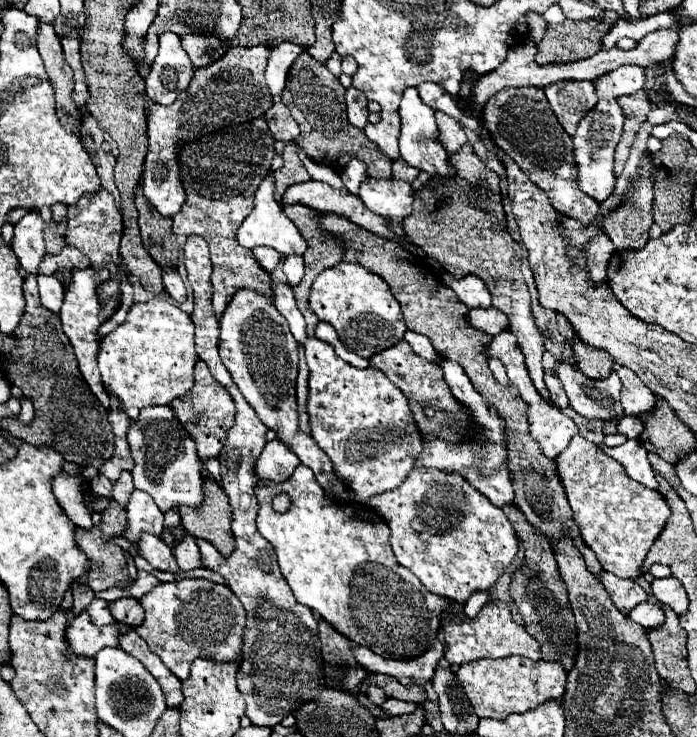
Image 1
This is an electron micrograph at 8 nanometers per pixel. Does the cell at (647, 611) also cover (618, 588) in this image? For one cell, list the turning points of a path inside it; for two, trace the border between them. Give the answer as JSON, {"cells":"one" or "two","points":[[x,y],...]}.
{"cells":"two","points":[[628,614],[630,613],[630,610],[632,610],[632,608],[635,608],[638,604],[648,601]]}

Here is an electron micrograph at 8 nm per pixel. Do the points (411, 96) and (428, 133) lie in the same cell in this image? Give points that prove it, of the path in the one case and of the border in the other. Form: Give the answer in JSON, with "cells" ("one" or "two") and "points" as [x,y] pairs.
{"cells":"one","points":[[418,115]]}

